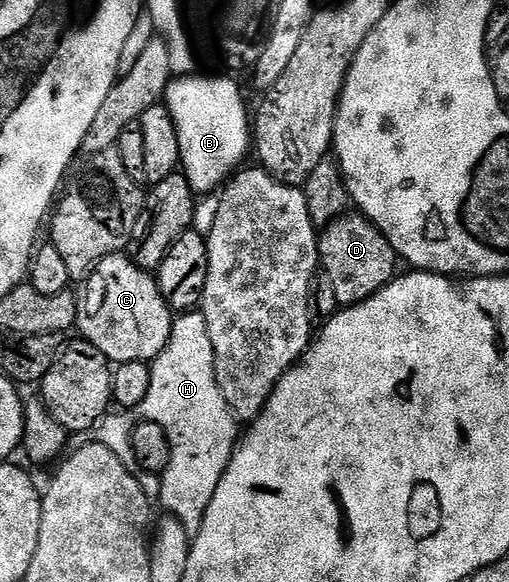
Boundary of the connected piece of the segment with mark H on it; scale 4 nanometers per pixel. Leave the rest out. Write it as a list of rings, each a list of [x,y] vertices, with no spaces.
[[[201,310],[181,313],[175,319],[170,331],[170,341],[150,364],[150,373],[152,386],[148,386],[148,394],[136,412],[141,419],[156,422],[156,426],[160,426],[164,434],[168,434],[168,442],[172,446],[172,458],[168,462],[166,471],[160,476],[162,504],[170,511],[167,513],[178,520],[180,526],[184,526],[187,534],[194,537],[204,522],[204,514],[208,514],[212,494],[216,494],[216,486],[220,486],[220,478],[224,478],[224,470],[228,470],[228,462],[240,439],[239,421],[228,406],[228,402],[224,402],[224,394],[220,394],[220,386],[216,382],[212,338],[208,338],[208,322],[204,322]]]

